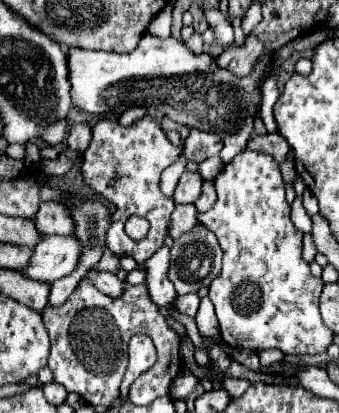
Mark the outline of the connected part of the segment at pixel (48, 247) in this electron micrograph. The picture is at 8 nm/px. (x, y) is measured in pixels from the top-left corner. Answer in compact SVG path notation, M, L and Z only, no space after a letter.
M43 236L25 276L53 284L77 268L79 252L83 252L83 244L79 244L75 236Z

